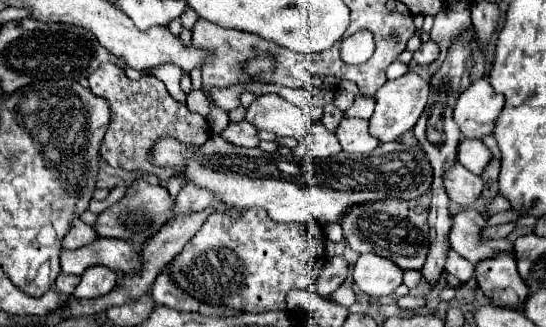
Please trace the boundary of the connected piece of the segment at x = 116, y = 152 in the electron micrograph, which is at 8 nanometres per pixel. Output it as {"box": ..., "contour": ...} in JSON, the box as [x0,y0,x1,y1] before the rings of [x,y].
{"box":[89,62,211,178],"contour":[[[105,62],[105,66],[99,66],[93,74],[89,74],[89,88],[97,96],[105,96],[111,106],[111,124],[109,130],[101,142],[99,156],[113,168],[123,170],[137,170],[145,168],[151,174],[157,174],[159,178],[169,178],[169,170],[155,168],[149,162],[151,146],[161,136],[173,136],[183,144],[203,146],[203,142],[209,140],[211,128],[207,120],[201,114],[193,114],[185,102],[177,102],[167,92],[165,84],[153,76],[143,76],[141,80],[129,80],[125,70],[117,64]]]}

